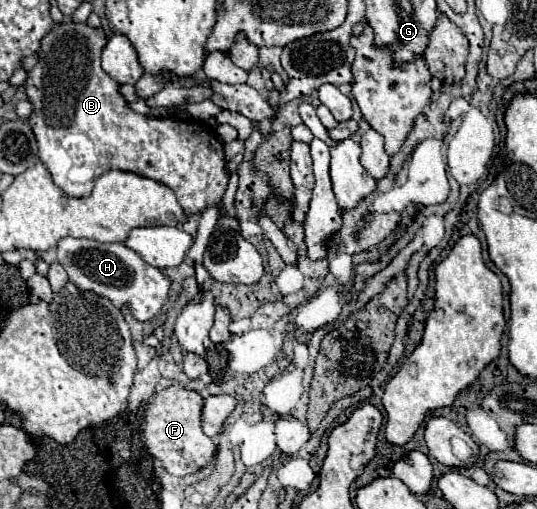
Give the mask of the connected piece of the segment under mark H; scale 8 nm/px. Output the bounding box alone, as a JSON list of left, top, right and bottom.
[57,237,171,323]

